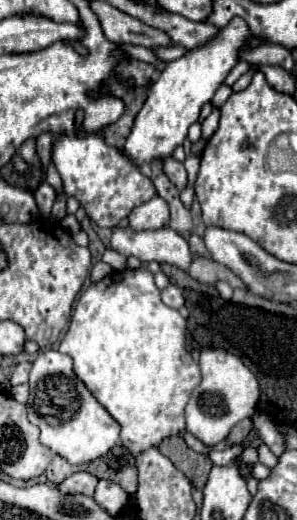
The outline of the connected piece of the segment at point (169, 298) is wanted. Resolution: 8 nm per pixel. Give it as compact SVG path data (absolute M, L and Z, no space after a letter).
M169 284L163 292L161 292L161 298L163 298L163 304L167 304L169 308L181 308L183 306L183 292L179 286L175 284Z

